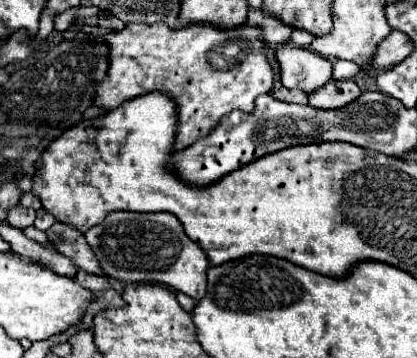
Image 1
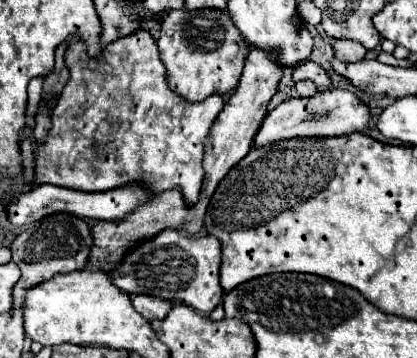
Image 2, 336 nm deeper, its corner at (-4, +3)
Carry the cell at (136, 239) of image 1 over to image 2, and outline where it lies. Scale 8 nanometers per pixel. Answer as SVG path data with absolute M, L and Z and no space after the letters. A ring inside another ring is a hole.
M161 230L161 234L139 242L131 248L115 270L105 272L111 282L127 294L149 294L171 302L185 302L187 306L207 314L223 300L219 284L221 244L215 236L191 238L177 230Z

